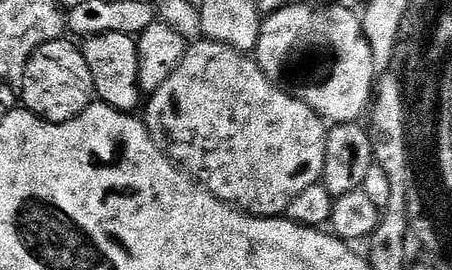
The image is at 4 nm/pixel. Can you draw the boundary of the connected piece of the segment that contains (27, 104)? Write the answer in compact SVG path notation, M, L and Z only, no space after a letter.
M63 39L44 43L28 59L20 78L22 84L21 104L29 113L34 113L52 124L64 123L91 108L96 94L92 83L92 73L84 59L81 48L73 40Z

